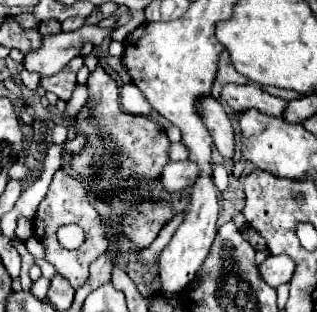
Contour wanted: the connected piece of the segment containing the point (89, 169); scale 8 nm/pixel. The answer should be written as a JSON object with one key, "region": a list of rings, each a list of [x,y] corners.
{"region":[[[100,63],[90,73],[86,83],[88,83],[88,91],[90,91],[88,109],[84,109],[76,117],[78,119],[76,131],[88,135],[88,145],[82,149],[82,153],[74,155],[70,165],[76,173],[80,173],[90,183],[90,189],[92,189],[90,197],[94,201],[94,207],[98,209],[102,219],[108,219],[110,209],[106,205],[102,205],[94,195],[104,193],[114,187],[128,187],[128,185],[132,187],[132,181],[138,181],[138,179],[154,181],[162,173],[164,165],[170,161],[170,157],[168,157],[170,141],[158,123],[154,123],[142,115],[126,113],[120,107],[120,103],[118,103],[120,89],[118,89],[114,77]]]}

